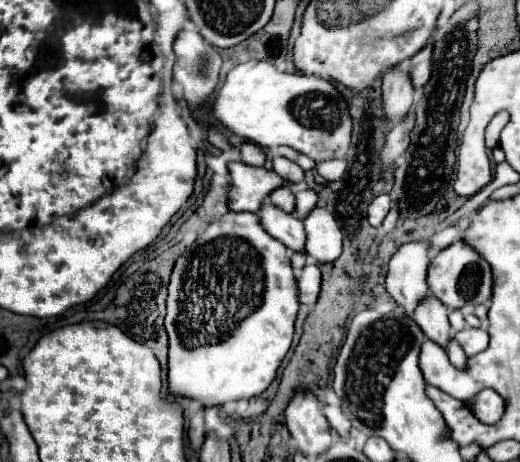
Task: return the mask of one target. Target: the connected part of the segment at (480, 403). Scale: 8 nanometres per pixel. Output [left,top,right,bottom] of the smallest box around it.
[472,388,504,424]

